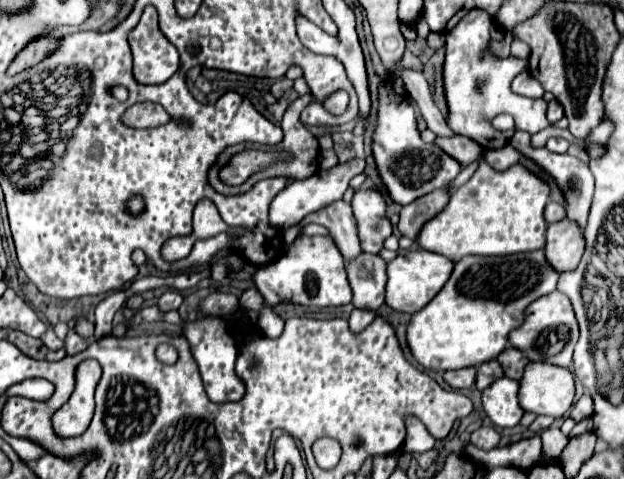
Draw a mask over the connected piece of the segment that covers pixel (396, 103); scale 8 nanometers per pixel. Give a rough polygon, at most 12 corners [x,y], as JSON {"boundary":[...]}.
{"boundary":[[379,87],[373,155],[391,199],[407,205],[472,177],[423,143],[409,97]]}

